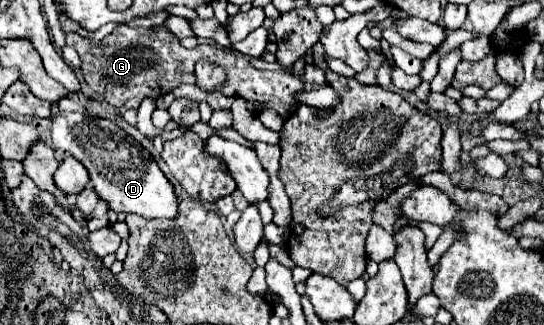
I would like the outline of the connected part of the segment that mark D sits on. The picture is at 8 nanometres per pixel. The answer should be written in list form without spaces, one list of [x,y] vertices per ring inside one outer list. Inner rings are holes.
[[[64,97],[54,109],[52,141],[56,149],[72,153],[88,169],[98,197],[104,199],[112,211],[136,213],[146,219],[176,217],[178,199],[174,185],[166,179],[152,155],[136,139],[132,145],[132,137],[126,135],[126,131],[122,131],[116,123],[108,119],[90,123],[90,115],[80,103]]]

